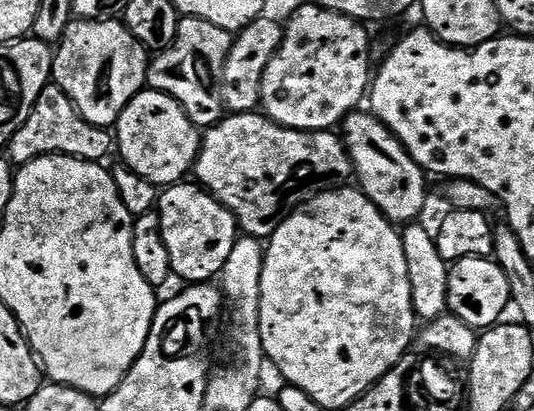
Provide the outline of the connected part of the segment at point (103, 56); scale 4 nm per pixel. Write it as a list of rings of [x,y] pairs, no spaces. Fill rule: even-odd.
[[[75,19],[71,24],[67,26],[67,30],[64,31],[62,39],[57,42],[57,48],[54,50],[55,62],[51,68],[51,75],[54,84],[61,87],[61,91],[65,91],[65,95],[69,95],[69,99],[73,99],[73,103],[77,107],[77,111],[85,118],[89,123],[98,125],[100,127],[114,126],[115,122],[119,120],[121,111],[125,111],[125,107],[130,101],[132,101],[138,93],[142,93],[147,85],[147,67],[149,64],[149,51],[145,46],[134,37],[127,29],[127,26],[123,24],[119,19]]]

